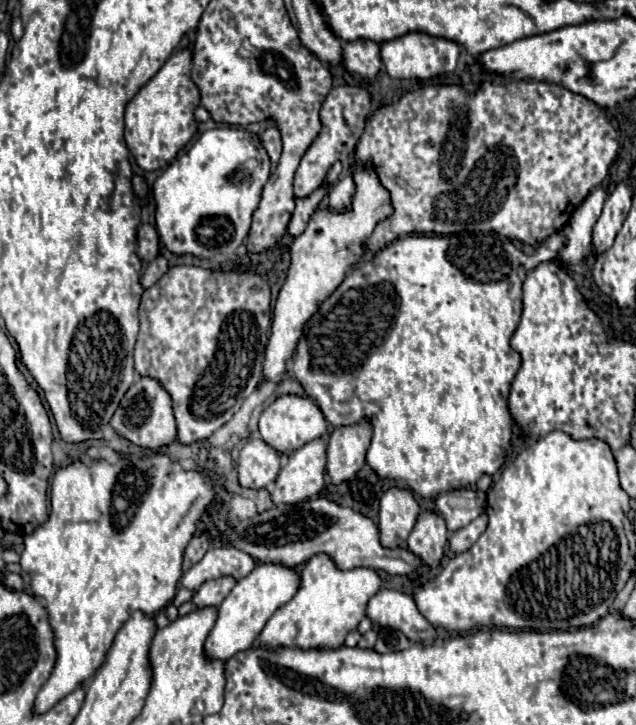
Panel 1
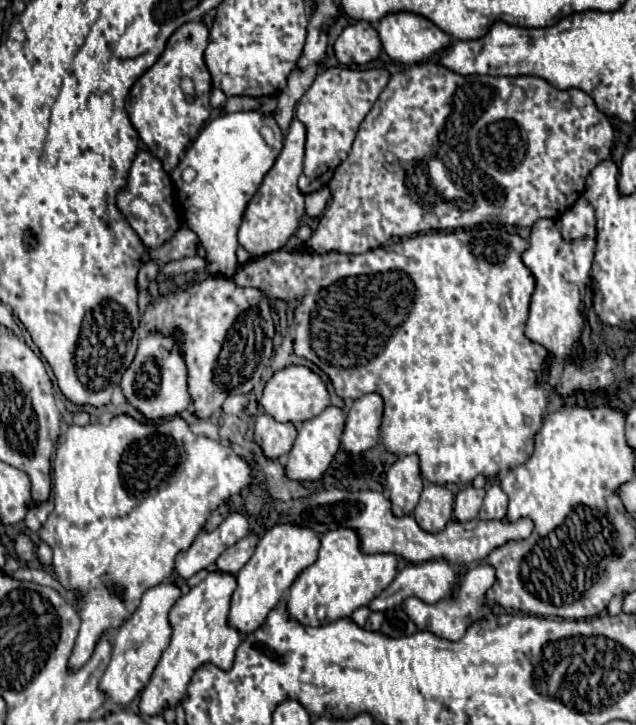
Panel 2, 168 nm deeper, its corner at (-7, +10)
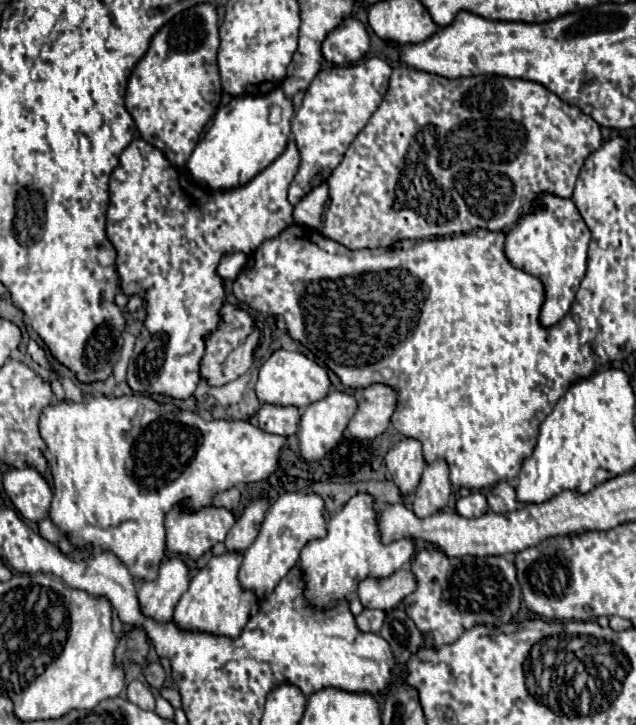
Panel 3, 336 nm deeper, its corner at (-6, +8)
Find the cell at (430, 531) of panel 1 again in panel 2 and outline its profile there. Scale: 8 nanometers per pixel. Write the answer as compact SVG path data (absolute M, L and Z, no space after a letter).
M427 484L417 504L417 510L413 512L413 518L427 532L441 532L453 518L453 492L445 486Z

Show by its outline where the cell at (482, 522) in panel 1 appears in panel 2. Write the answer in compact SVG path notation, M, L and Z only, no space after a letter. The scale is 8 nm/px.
M493 484L487 490L487 496L483 500L483 508L477 520L503 520L505 512L507 512L507 494L497 484Z

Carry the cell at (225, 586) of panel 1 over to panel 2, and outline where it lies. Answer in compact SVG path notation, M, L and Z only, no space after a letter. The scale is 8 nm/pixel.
M249 534L243 540L239 540L235 546L227 548L217 560L217 572L227 572L227 574L237 576L239 570L247 564L251 554L255 552L255 546L257 546L257 538Z

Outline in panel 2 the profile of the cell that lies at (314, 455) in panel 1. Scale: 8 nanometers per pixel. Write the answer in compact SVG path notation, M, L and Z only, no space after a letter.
M329 406L325 408L319 416L315 416L313 420L307 420L299 426L297 430L297 440L289 452L289 460L285 464L285 474L291 480L297 482L305 482L305 480L319 480L323 476L323 472L329 468L331 460L335 458L337 450L339 450L339 438L345 426L345 416L339 408Z

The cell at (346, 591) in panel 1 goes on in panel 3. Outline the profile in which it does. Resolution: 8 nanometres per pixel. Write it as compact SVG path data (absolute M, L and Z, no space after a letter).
M354 494L340 512L328 522L328 534L320 540L312 540L300 554L300 568L306 580L306 598L312 606L336 606L348 594L356 592L356 584L364 578L386 578L410 562L414 554L414 540L402 538L390 544L382 544L378 532L378 512L374 508L376 498L372 494Z

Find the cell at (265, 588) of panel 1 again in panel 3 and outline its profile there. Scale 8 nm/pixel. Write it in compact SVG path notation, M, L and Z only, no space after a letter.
M284 492L266 512L266 518L260 526L260 532L252 546L244 552L244 560L240 566L240 582L246 590L252 590L258 598L266 596L274 590L274 584L286 576L286 572L296 566L300 558L300 550L314 538L326 536L326 520L324 520L324 500L310 492Z

